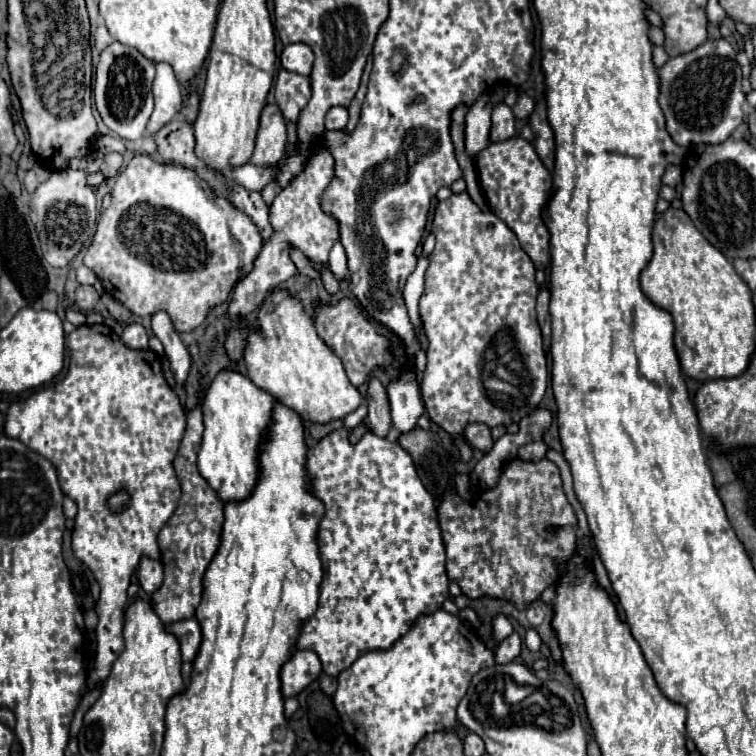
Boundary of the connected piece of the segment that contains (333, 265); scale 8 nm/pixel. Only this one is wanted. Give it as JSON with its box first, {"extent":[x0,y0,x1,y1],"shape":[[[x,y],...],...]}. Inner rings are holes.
{"extent":[329,241,349,281],"shape":[[[337,241],[331,249],[331,255],[329,255],[329,269],[333,271],[333,275],[341,281],[349,275],[349,267],[347,267],[347,255],[345,255],[345,249],[341,245],[341,241]]]}

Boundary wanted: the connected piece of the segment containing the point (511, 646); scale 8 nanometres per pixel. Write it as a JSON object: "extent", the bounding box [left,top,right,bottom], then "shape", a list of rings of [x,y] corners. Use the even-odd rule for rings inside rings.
{"extent":[495,633,521,665],"shape":[[[517,633],[509,635],[495,651],[495,663],[497,665],[505,665],[505,663],[511,663],[521,651],[521,637]]]}

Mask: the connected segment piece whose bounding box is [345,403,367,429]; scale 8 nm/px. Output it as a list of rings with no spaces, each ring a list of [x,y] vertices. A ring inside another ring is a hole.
[[[361,403],[361,407],[357,407],[357,411],[353,411],[353,413],[349,413],[349,415],[345,417],[345,427],[347,427],[347,429],[357,427],[357,425],[363,421],[365,415],[367,415],[367,405]]]

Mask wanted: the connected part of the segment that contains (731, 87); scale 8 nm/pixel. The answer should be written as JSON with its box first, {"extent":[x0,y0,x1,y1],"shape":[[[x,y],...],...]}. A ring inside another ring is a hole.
{"extent":[659,39,743,145],"shape":[[[709,39],[697,49],[671,57],[661,69],[659,105],[667,119],[667,131],[677,145],[723,143],[743,123],[743,73],[735,61],[735,49],[725,39]]]}

